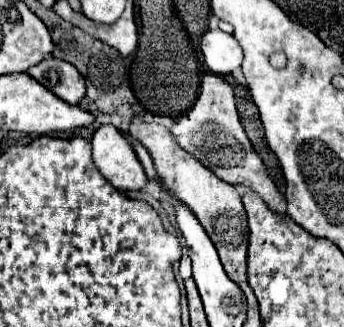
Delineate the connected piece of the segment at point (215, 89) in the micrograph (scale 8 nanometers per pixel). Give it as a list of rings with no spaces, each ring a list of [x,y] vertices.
[[[205,73],[199,83],[199,95],[193,103],[189,103],[185,115],[175,119],[175,125],[171,127],[171,133],[175,141],[195,155],[207,169],[211,169],[219,179],[235,185],[243,183],[251,187],[255,193],[261,195],[261,199],[269,205],[275,213],[286,213],[287,203],[285,196],[279,193],[275,183],[271,181],[261,157],[255,153],[235,107],[235,95],[233,87],[215,73]]]

